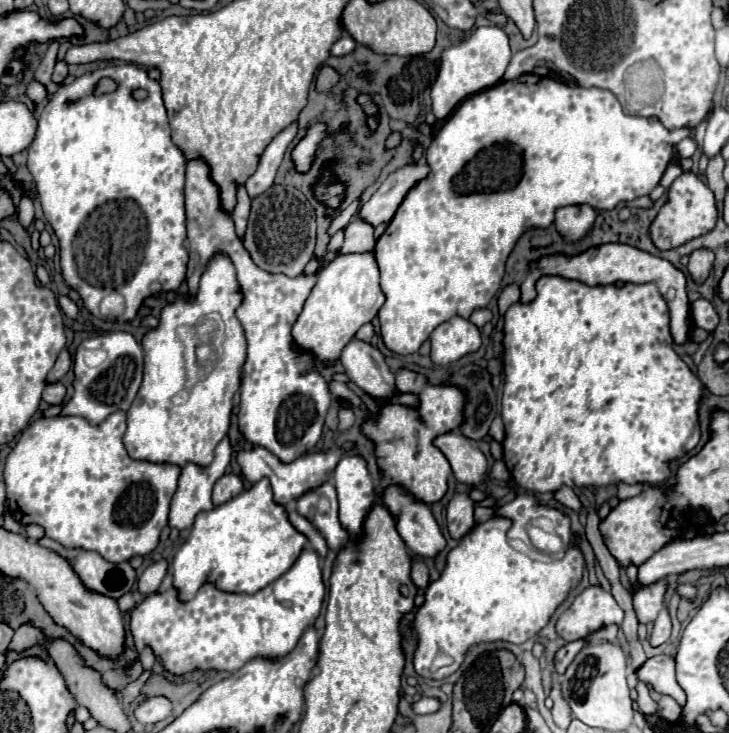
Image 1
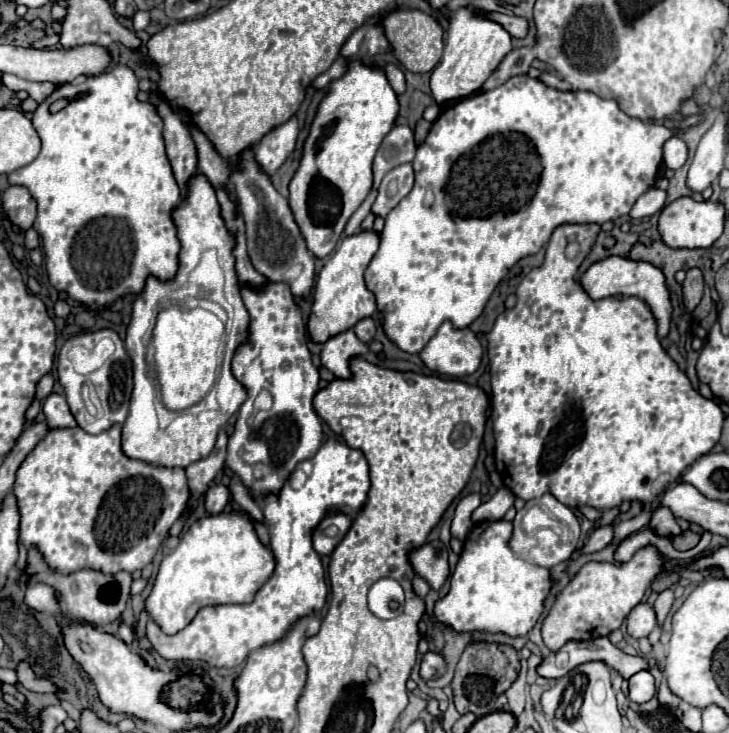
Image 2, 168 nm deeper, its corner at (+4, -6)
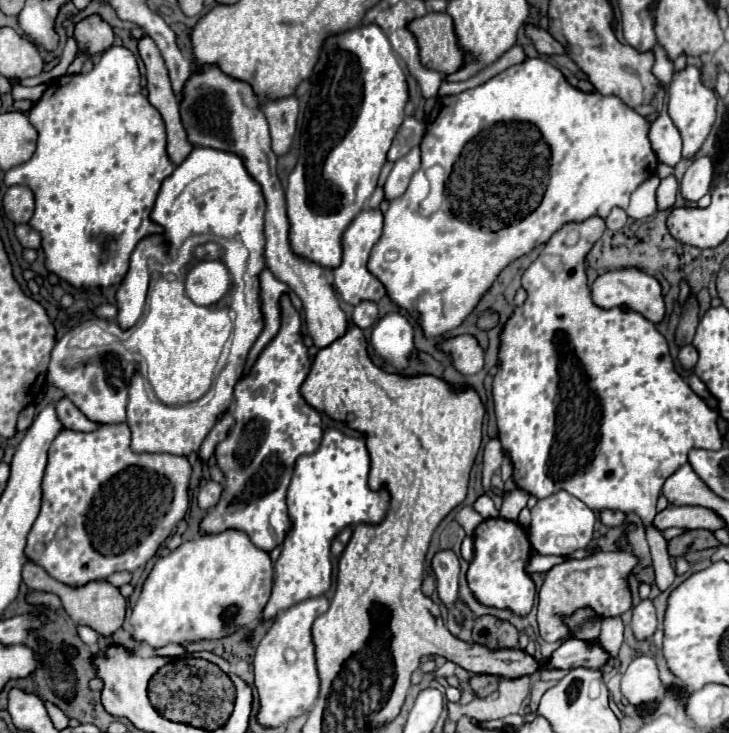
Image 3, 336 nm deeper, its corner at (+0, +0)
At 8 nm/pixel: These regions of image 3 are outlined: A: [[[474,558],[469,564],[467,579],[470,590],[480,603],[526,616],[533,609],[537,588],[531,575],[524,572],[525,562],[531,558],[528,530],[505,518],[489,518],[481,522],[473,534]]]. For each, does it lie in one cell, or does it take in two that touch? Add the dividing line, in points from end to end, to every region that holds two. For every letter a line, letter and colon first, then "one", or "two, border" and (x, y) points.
A: one

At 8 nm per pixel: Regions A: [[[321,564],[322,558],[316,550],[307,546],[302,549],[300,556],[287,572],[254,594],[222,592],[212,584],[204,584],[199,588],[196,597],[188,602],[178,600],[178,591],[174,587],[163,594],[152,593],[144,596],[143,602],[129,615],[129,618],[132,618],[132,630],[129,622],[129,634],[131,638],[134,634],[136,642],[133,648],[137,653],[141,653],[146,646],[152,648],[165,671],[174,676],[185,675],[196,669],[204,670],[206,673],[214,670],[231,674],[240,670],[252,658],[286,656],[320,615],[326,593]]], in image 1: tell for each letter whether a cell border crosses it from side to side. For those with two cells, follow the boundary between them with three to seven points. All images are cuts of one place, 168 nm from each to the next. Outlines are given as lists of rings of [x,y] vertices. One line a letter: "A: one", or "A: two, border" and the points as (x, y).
A: one

